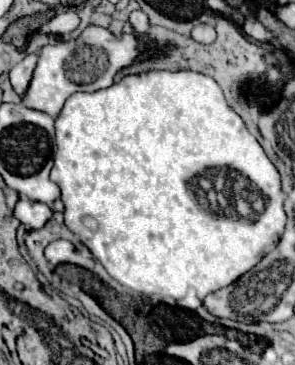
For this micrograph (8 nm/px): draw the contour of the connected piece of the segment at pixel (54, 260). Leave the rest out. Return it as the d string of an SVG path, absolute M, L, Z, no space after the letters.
M55 240L55 242L51 242L51 244L47 246L45 258L47 258L53 266L63 264L63 262L77 264L77 266L87 268L87 270L93 270L93 266L95 266L95 260L83 256L69 240Z

